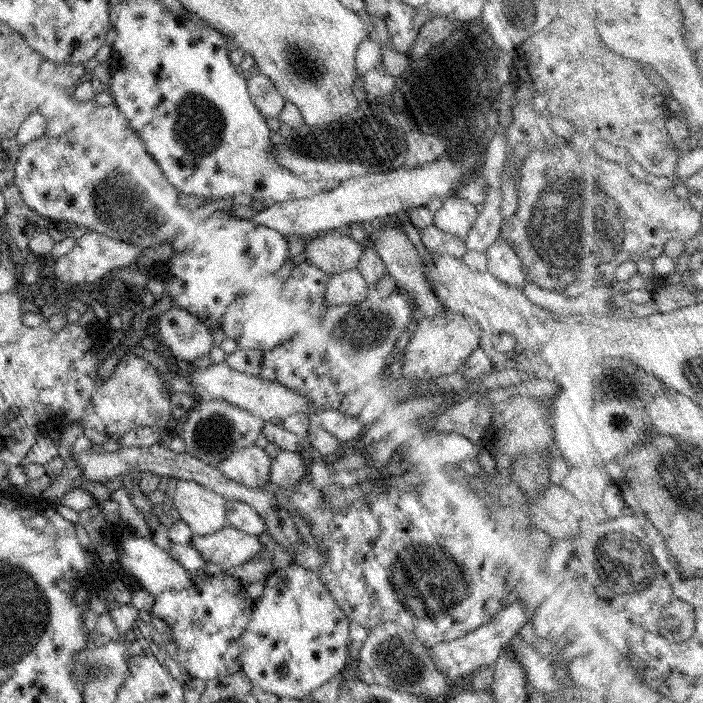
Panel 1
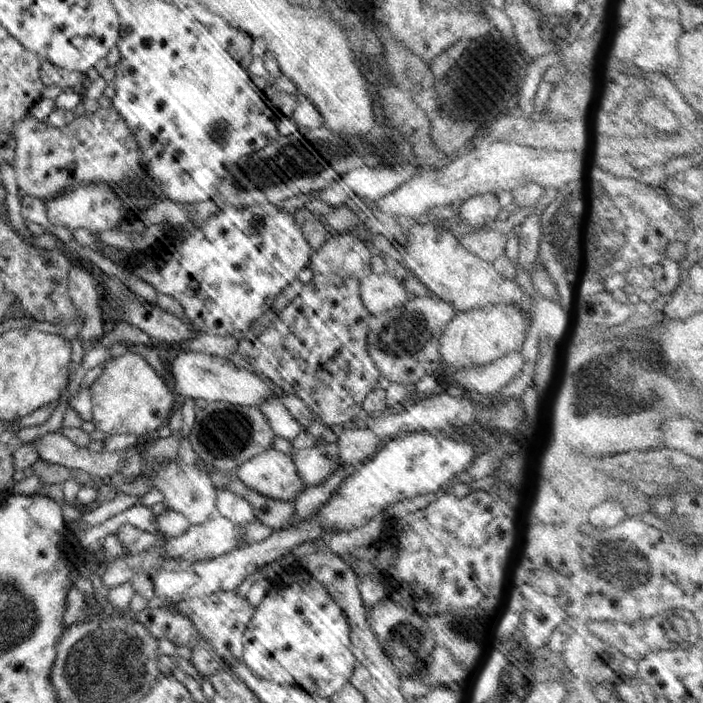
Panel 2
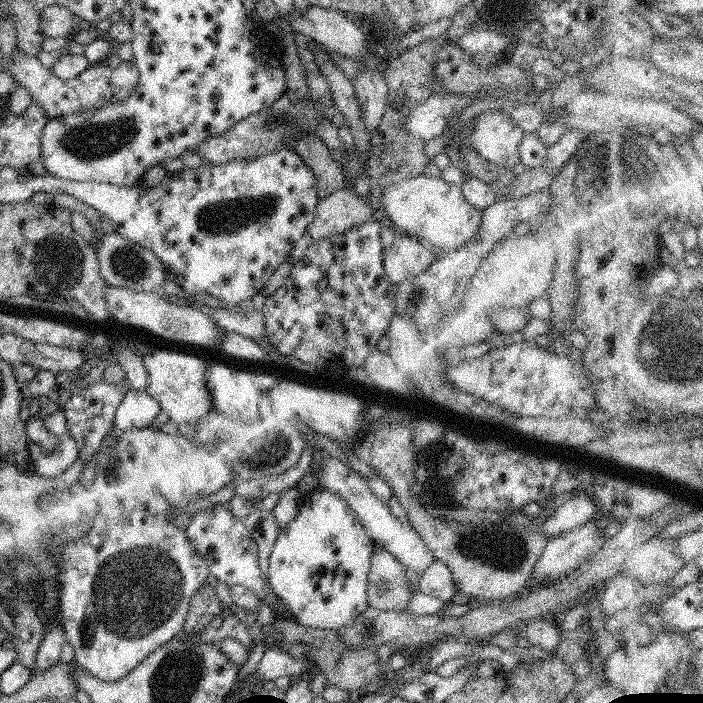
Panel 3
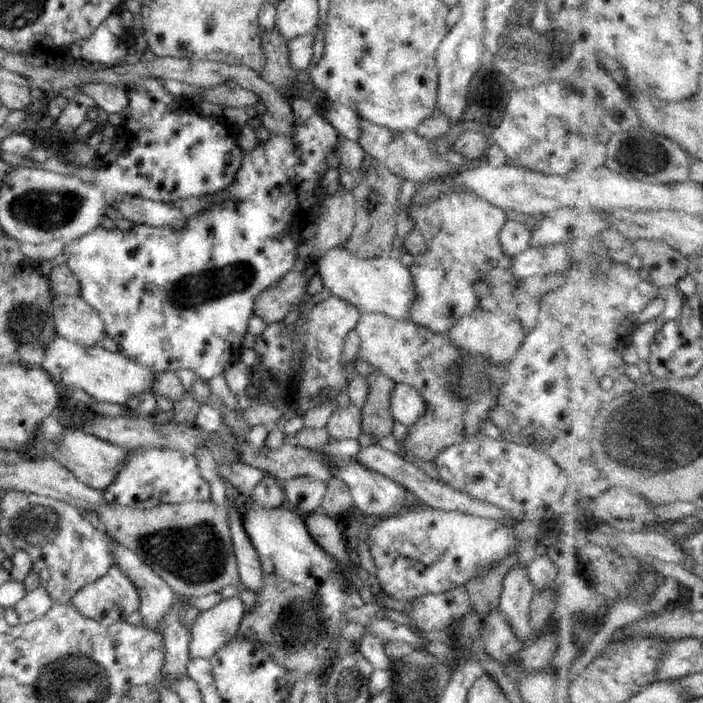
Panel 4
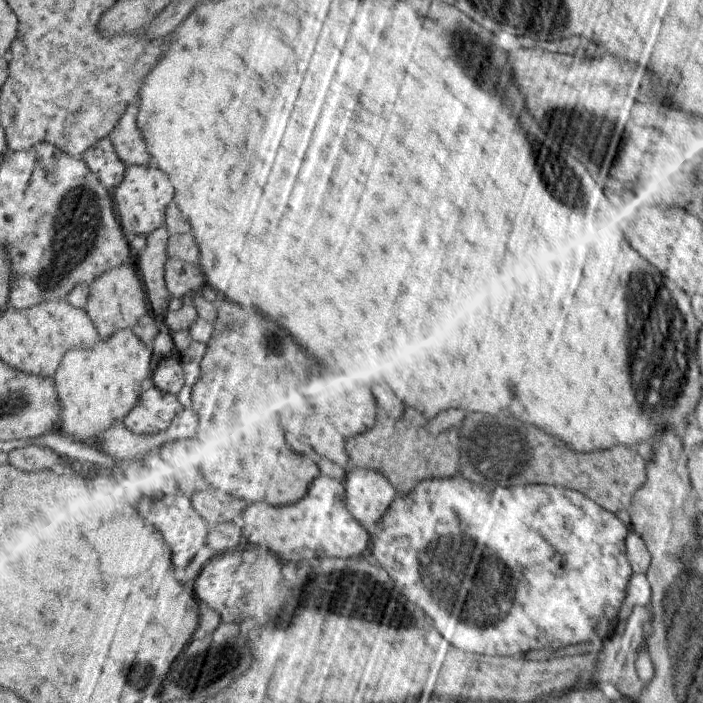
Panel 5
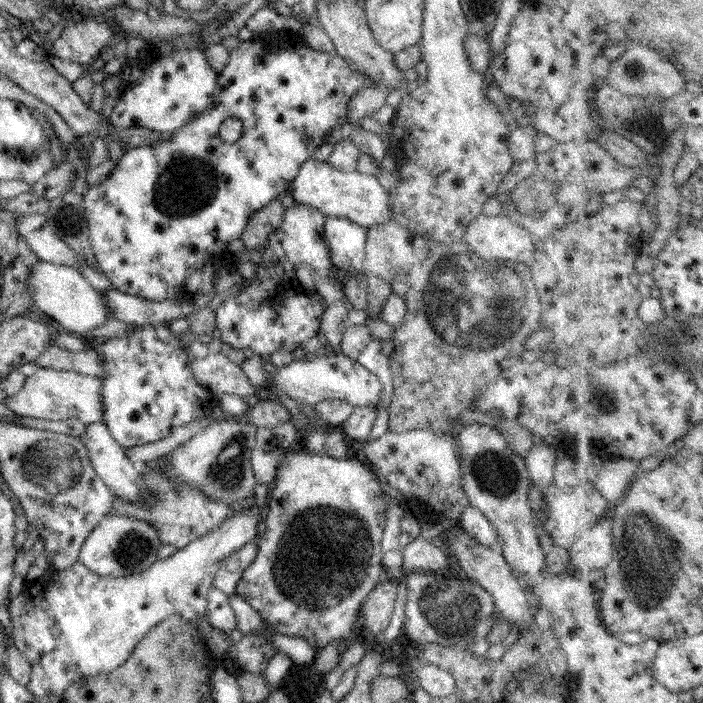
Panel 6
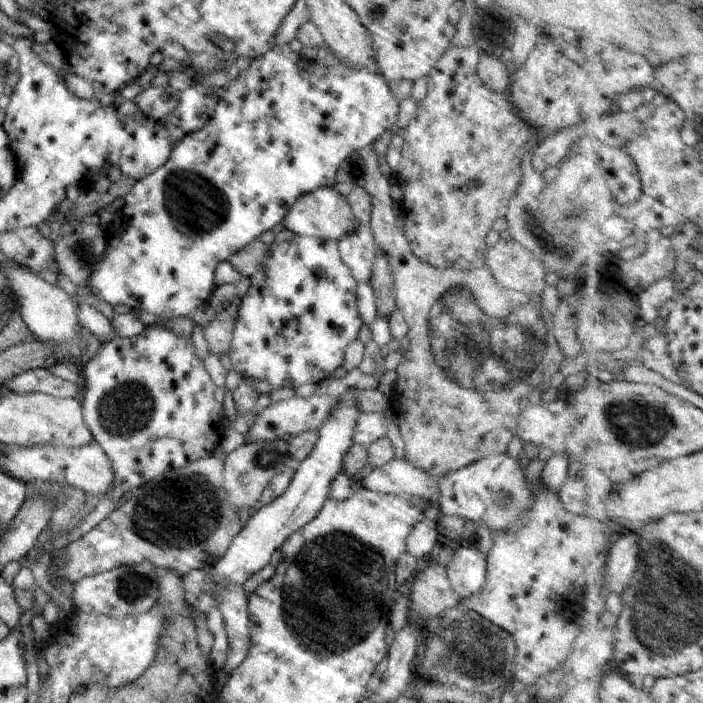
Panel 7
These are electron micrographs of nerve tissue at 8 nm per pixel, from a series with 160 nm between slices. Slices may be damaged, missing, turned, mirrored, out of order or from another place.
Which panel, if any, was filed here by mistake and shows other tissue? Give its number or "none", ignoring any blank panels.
5

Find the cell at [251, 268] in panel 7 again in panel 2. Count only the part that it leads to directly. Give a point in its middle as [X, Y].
[342, 254]

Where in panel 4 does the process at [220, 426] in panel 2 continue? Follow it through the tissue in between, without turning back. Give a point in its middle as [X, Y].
[242, 477]

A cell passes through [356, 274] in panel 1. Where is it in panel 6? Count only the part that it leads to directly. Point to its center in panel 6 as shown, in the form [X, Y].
[466, 318]

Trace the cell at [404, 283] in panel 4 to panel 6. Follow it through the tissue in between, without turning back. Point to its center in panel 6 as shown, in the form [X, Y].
[350, 195]

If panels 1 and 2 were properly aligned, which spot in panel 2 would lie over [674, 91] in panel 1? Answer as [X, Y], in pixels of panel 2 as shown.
[657, 90]

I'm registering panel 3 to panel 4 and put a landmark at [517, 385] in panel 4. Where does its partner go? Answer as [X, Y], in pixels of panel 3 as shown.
[565, 291]

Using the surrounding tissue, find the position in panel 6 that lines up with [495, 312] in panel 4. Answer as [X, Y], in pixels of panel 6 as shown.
[498, 232]

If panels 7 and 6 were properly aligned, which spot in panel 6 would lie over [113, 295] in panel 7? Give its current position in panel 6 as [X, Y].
[102, 263]

